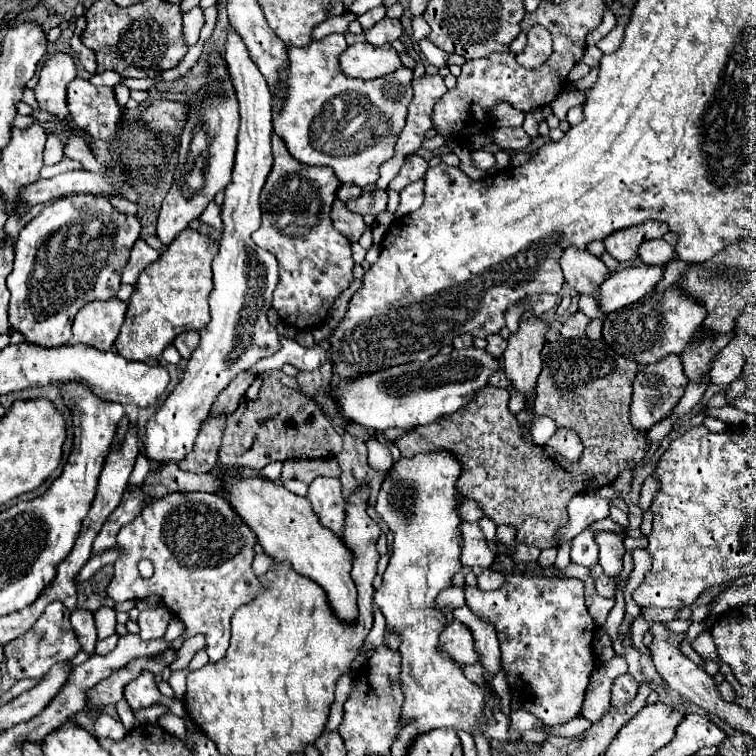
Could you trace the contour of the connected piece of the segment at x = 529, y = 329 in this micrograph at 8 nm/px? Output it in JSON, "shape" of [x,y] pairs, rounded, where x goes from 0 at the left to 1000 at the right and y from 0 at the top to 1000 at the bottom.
{"shape":[[[694,419],[687,438],[673,446],[673,456],[665,467],[665,491],[673,509],[697,525],[708,520],[716,493],[716,462],[721,456],[718,443],[724,430],[710,419]]]}

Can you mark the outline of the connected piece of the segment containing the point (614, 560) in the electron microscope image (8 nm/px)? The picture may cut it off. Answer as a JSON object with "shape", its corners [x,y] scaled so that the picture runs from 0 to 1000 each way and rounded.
{"shape":[[[787,705],[787,716],[792,721],[792,747],[798,750],[803,763],[816,766],[824,755],[824,734],[827,734],[827,721],[821,708]]]}

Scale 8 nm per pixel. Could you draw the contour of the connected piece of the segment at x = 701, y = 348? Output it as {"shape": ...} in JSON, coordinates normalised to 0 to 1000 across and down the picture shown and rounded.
{"shape":[[[970,440],[964,446],[943,446],[943,451],[933,451],[933,456],[917,456],[917,451],[906,459],[901,467],[903,491],[911,504],[919,507],[938,507],[938,491],[946,470],[970,448]]]}

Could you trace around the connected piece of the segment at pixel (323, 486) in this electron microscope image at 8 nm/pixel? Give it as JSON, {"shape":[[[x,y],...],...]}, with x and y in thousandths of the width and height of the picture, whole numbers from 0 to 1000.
{"shape":[[[417,631],[409,642],[406,660],[414,668],[414,676],[419,684],[425,684],[425,692],[443,705],[451,705],[456,700],[456,660],[451,636],[440,631]]]}

